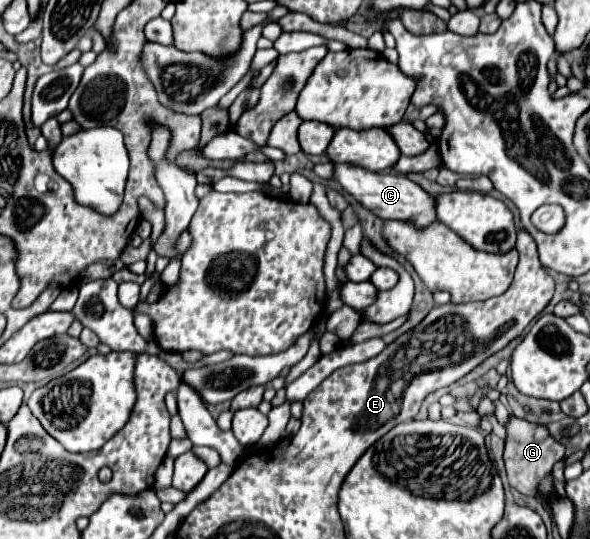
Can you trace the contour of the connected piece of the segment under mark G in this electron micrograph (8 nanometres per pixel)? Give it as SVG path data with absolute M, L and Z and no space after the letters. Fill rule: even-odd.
M511 417L507 425L507 443L505 443L505 469L507 469L507 479L513 489L517 489L521 495L537 497L547 505L547 499L539 493L539 483L545 479L545 475L551 473L551 467L565 457L565 447L555 441L545 425L539 423L529 423L525 419Z

